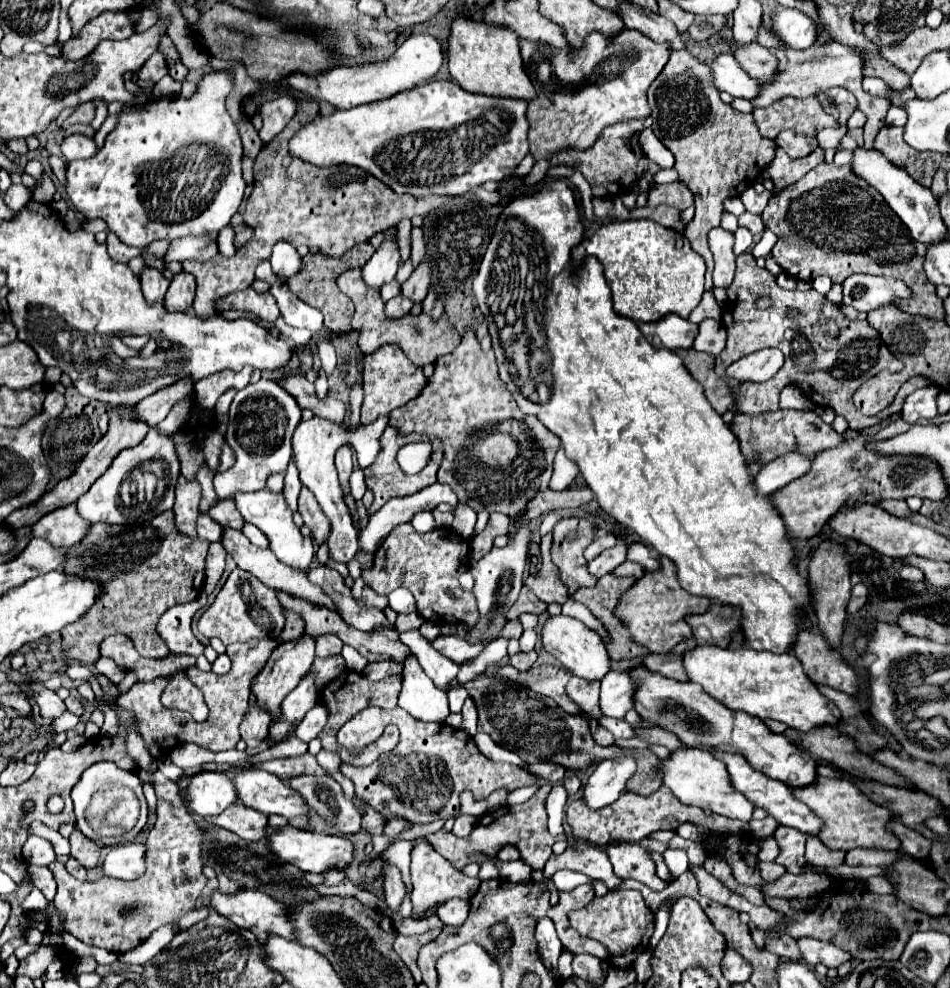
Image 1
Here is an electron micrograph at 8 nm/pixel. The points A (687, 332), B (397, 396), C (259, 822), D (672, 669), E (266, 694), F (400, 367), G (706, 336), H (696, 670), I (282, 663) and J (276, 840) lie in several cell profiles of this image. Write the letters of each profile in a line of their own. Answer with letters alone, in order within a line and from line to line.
A
B F
C
D
E I
G
H
J

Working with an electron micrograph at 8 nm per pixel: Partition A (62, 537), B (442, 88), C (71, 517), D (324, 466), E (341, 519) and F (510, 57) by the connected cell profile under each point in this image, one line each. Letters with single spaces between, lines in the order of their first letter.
A C
B
D E
F

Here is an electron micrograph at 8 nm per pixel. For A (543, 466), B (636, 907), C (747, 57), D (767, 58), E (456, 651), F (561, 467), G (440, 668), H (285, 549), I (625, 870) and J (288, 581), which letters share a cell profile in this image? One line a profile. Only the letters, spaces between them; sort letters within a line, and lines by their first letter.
A
B
C D
E
F
G
H
I
J

